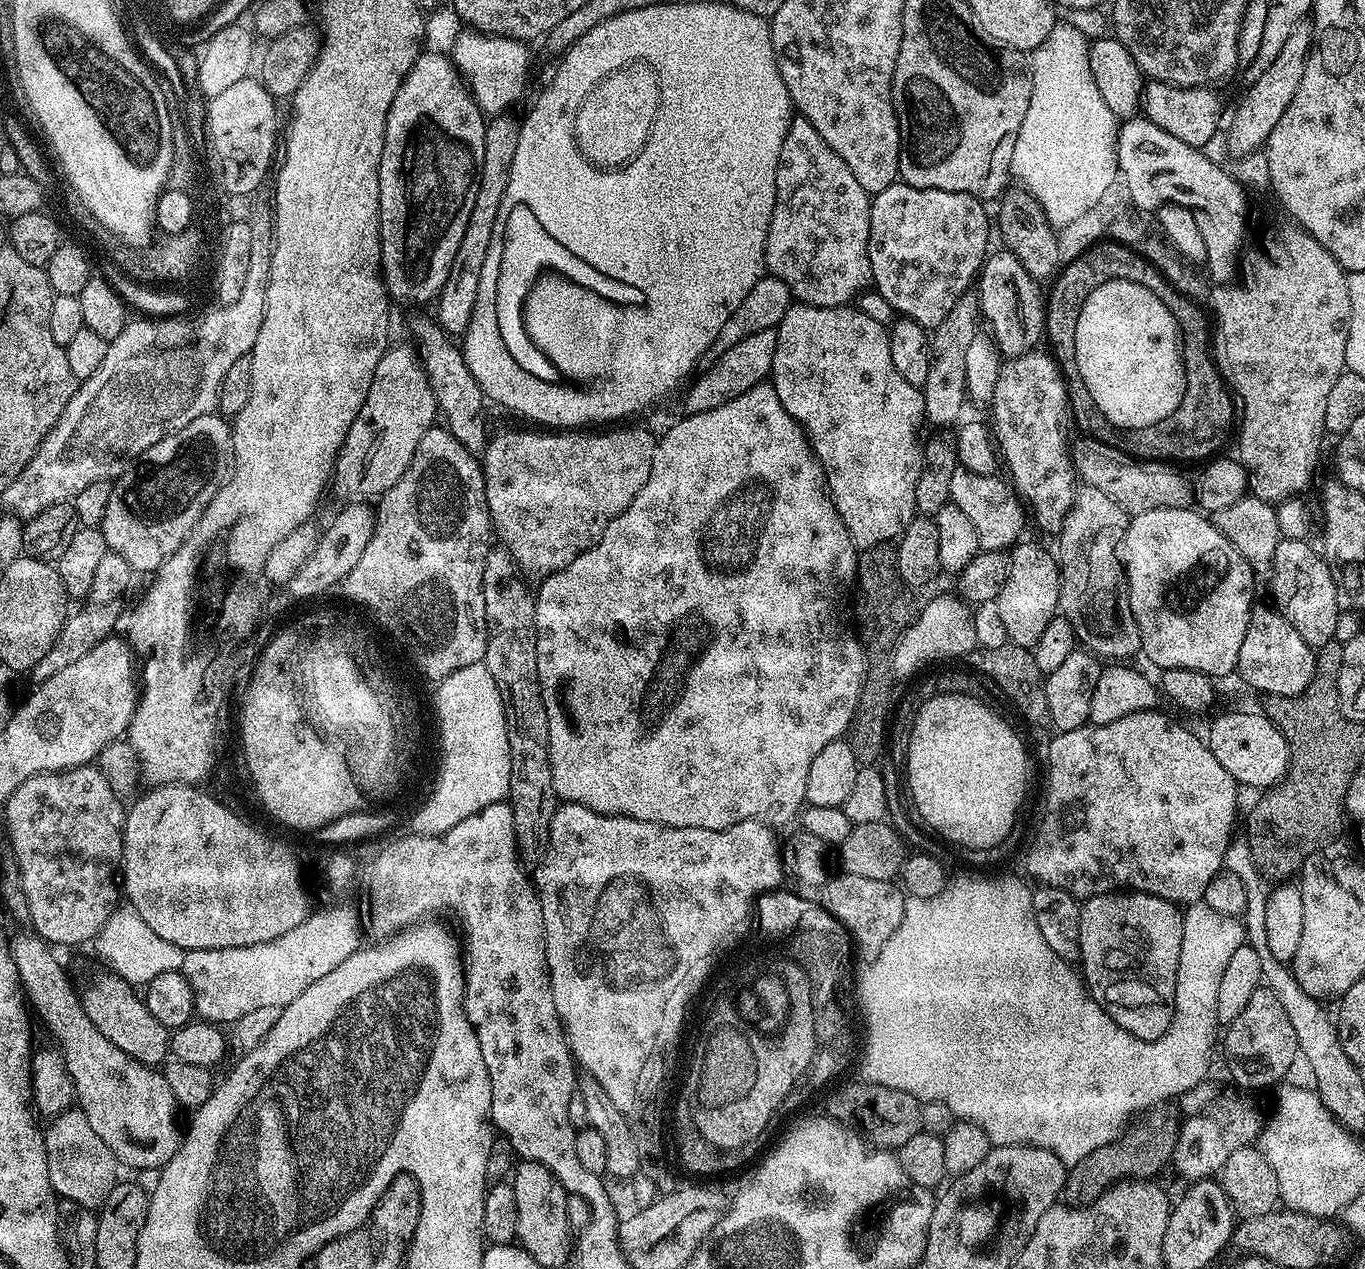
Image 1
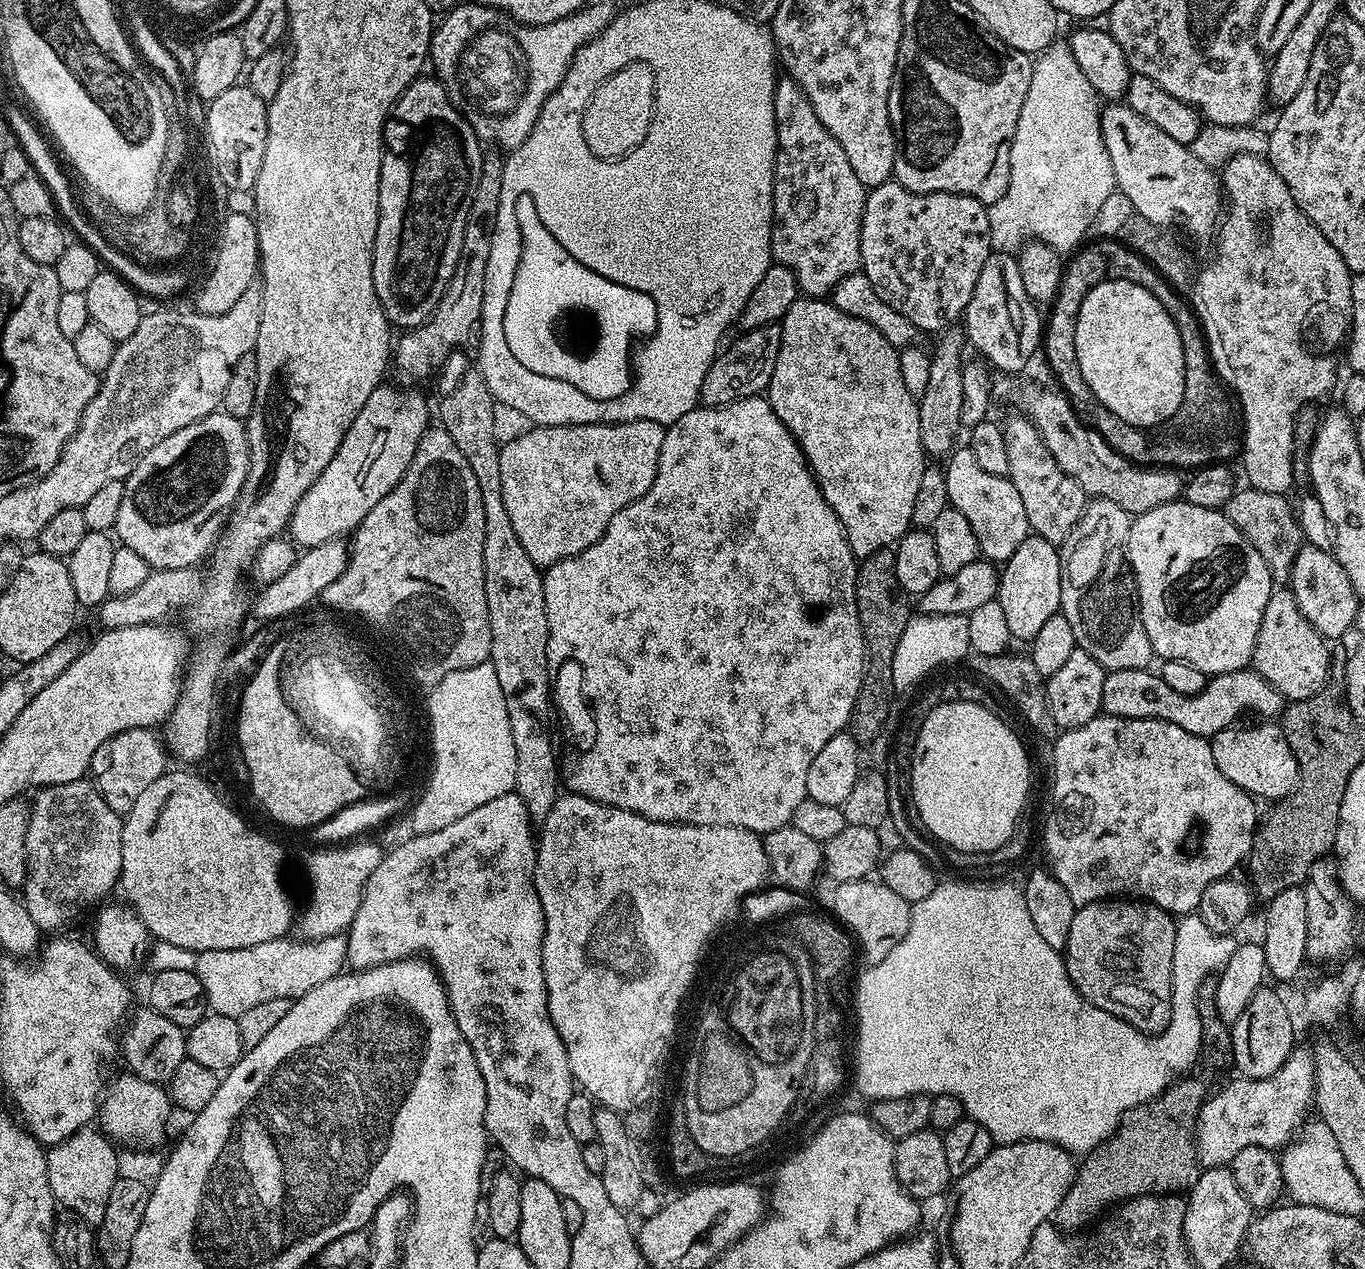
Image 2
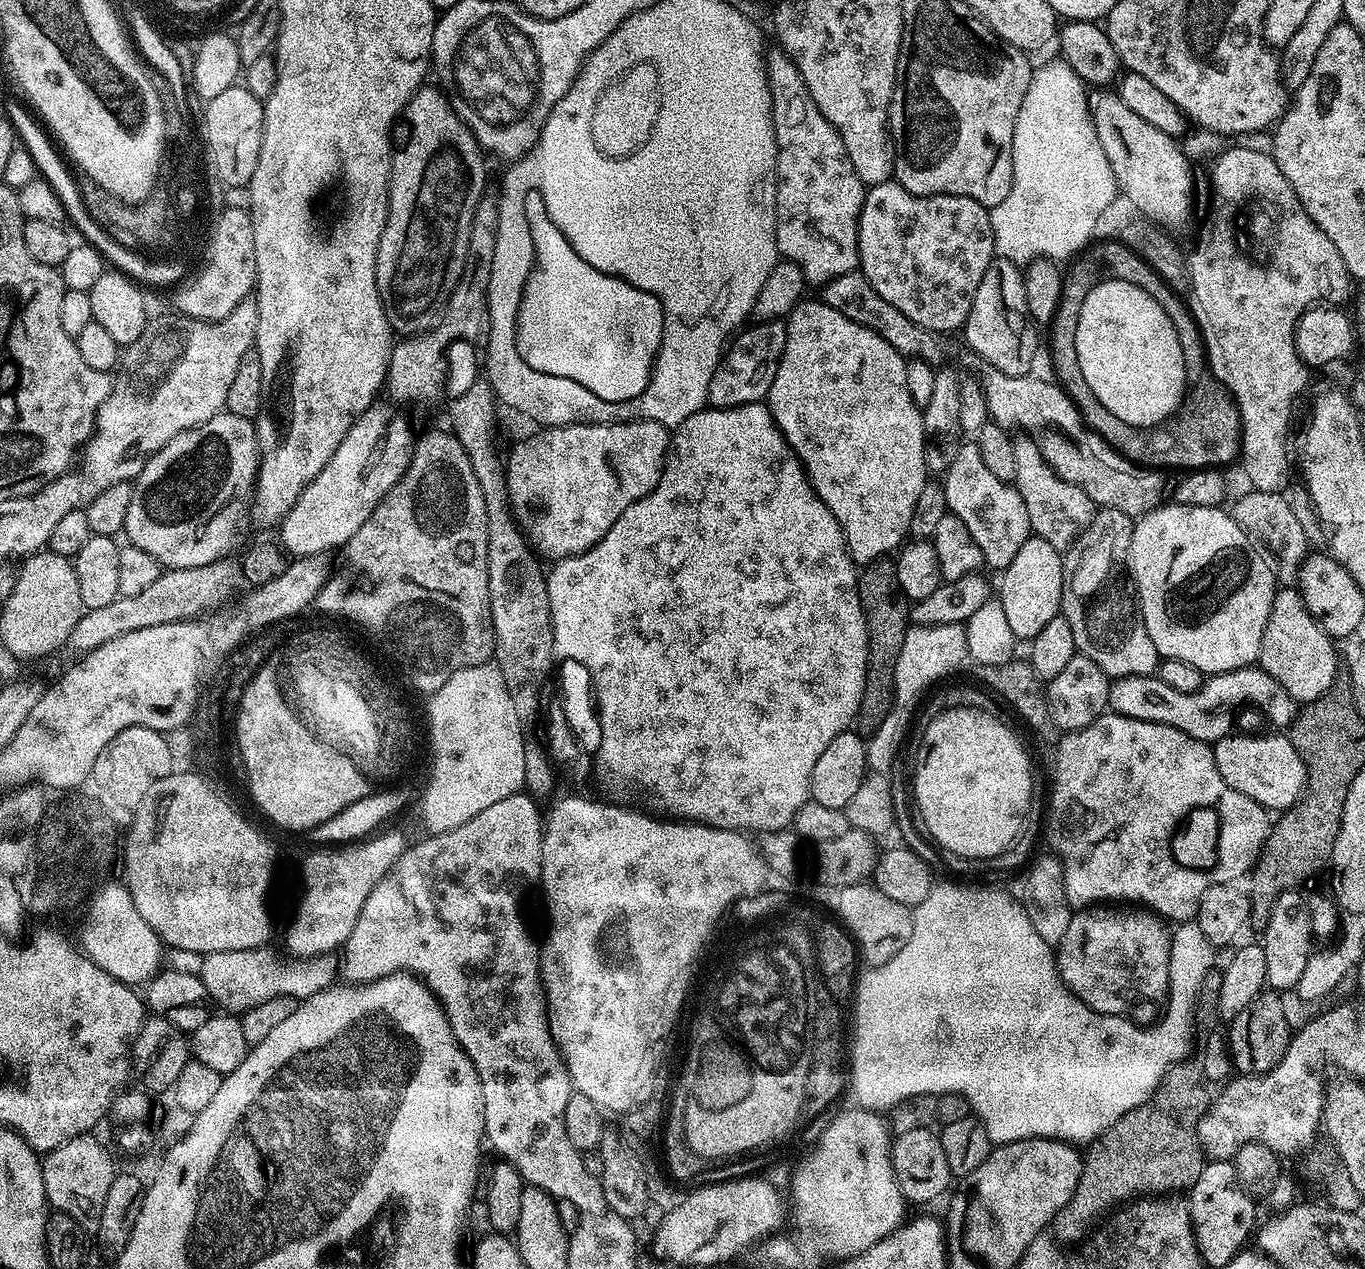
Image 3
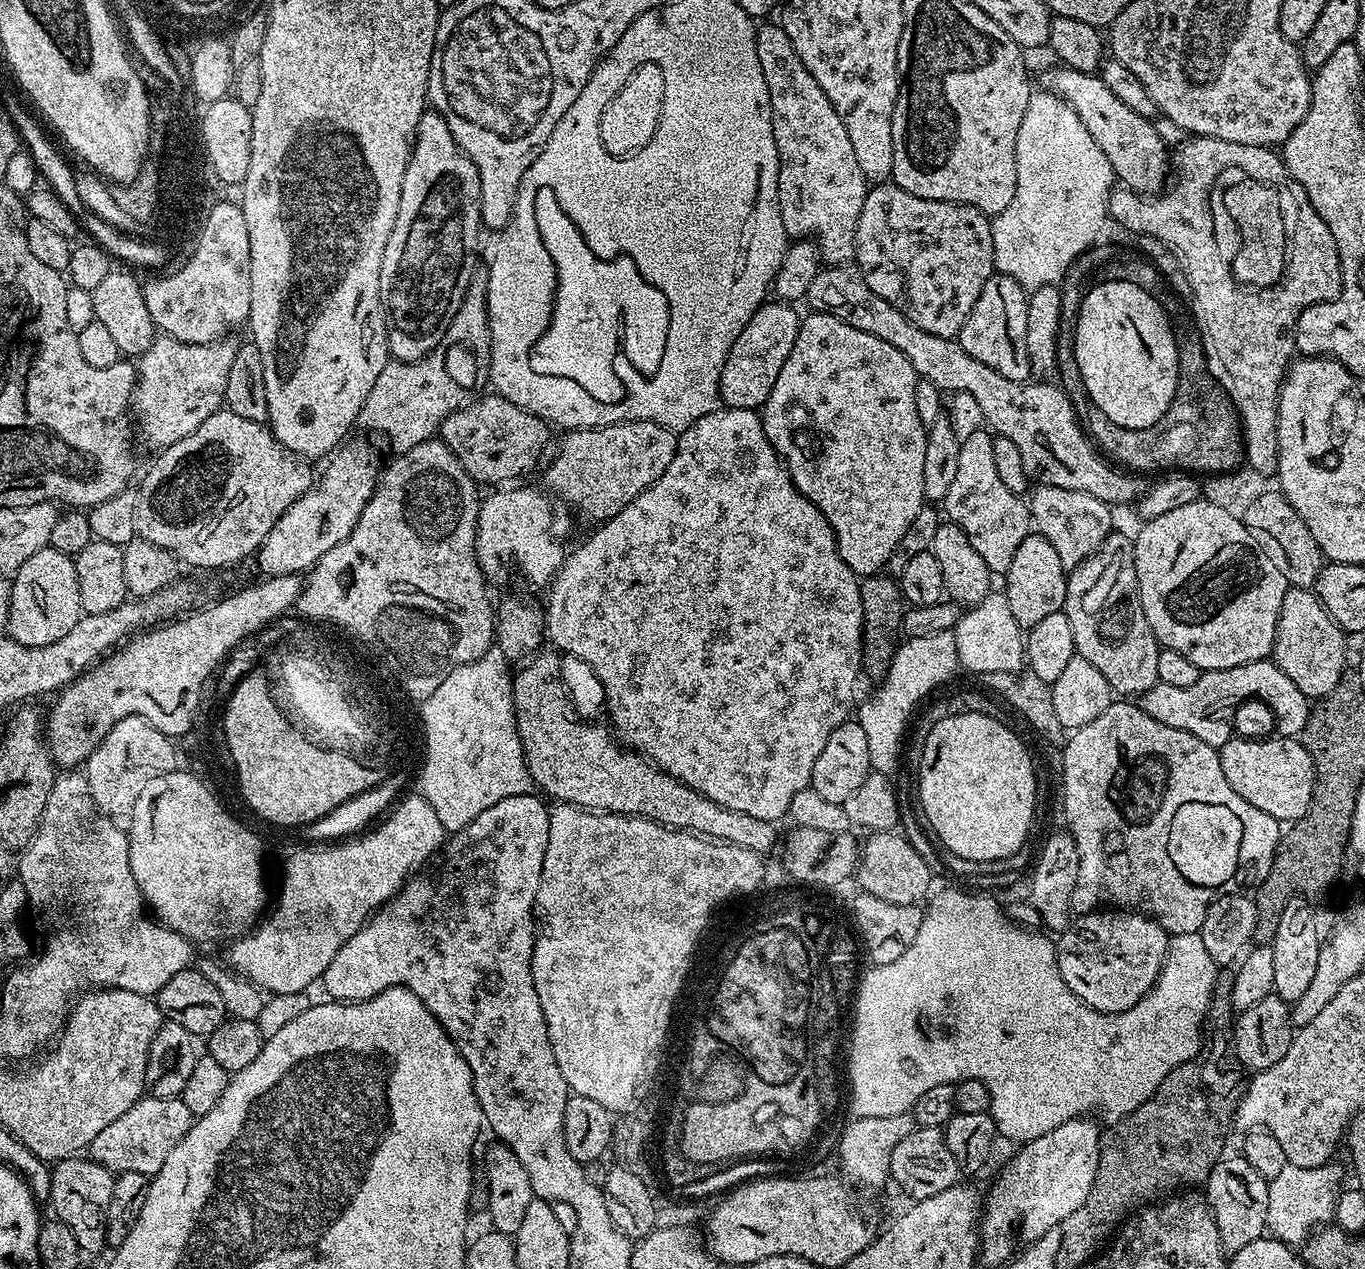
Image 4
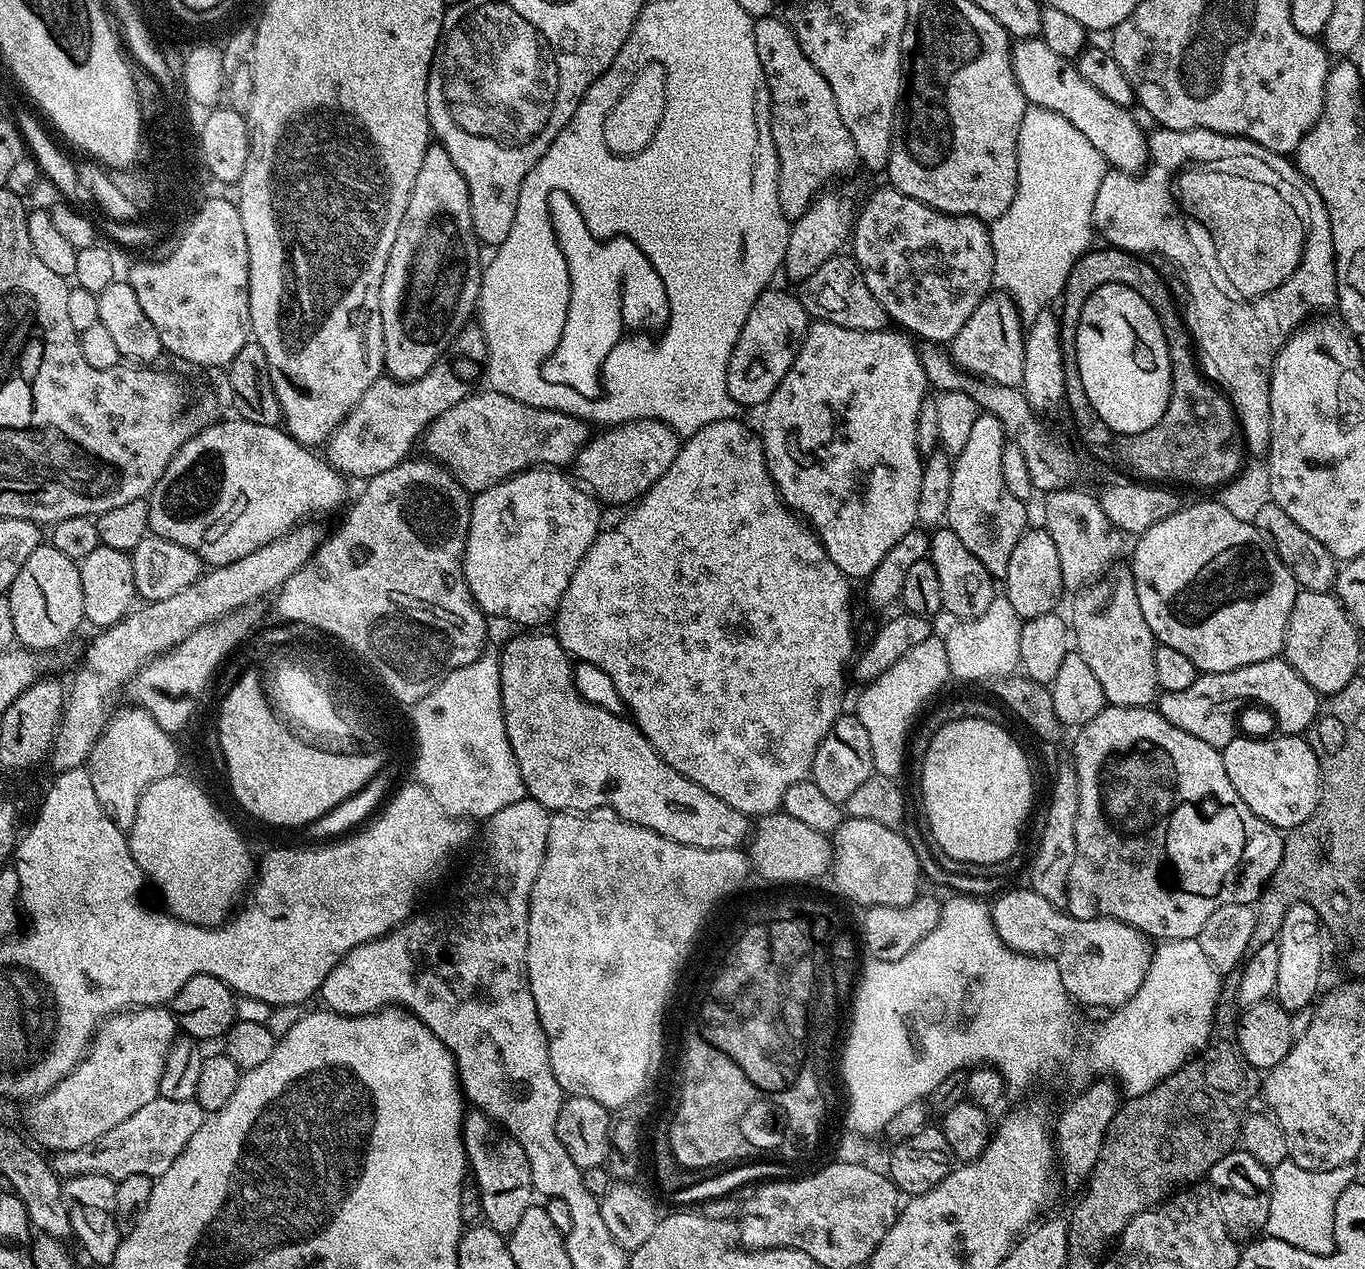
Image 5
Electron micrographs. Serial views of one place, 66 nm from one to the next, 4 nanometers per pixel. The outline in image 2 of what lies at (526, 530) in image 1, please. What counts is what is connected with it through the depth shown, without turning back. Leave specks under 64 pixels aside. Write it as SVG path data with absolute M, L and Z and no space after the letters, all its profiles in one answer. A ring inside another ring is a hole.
M631 420L625 424L559 424L558 426L532 426L529 432L516 436L513 440L506 439L499 445L499 469L501 470L502 502L506 504L506 514L510 514L510 526L514 526L514 534L518 534L518 542L526 554L541 569L547 570L551 564L557 564L571 556L578 555L582 550L594 546L604 536L606 526L610 526L610 518L618 514L630 502L642 498L646 490L654 482L654 474L658 470L658 454L662 450L662 438L664 437L665 425L653 420Z

